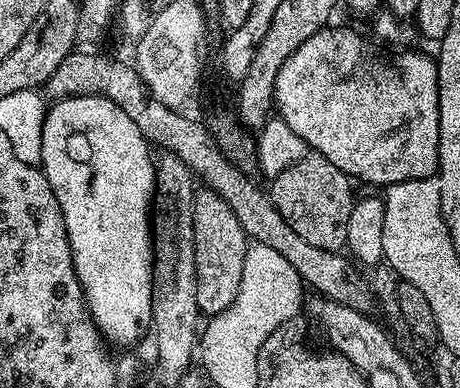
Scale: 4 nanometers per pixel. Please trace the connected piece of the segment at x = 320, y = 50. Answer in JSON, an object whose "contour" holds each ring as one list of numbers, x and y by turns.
{"contour":[[335,24,327,25,325,28,318,30,312,36,308,36,308,40,304,40,304,44,300,44,300,48,296,48,288,60,284,60,284,64,280,64,280,74,276,76,276,84,274,85,274,106,276,107,277,117,284,120,284,124,288,124,288,128,292,128,292,132,296,132,296,136,300,136,300,140,304,140,307,147,313,153,324,156,328,160,332,160,332,164,336,164,336,168,340,168,340,172,350,175,351,179,357,180,358,178,362,182,371,182,374,186,379,188,385,188,387,186,393,186,396,182,403,182,404,180,416,180,417,178,432,178,438,173,438,145,440,144,440,92,438,91,438,63,433,57,430,58,426,54,417,54,414,50,406,50,403,54,398,54,394,59,385,58,376,47,375,43,371,41,369,37,365,38,362,34,357,34,354,30,349,30,346,26,334,26]]}

